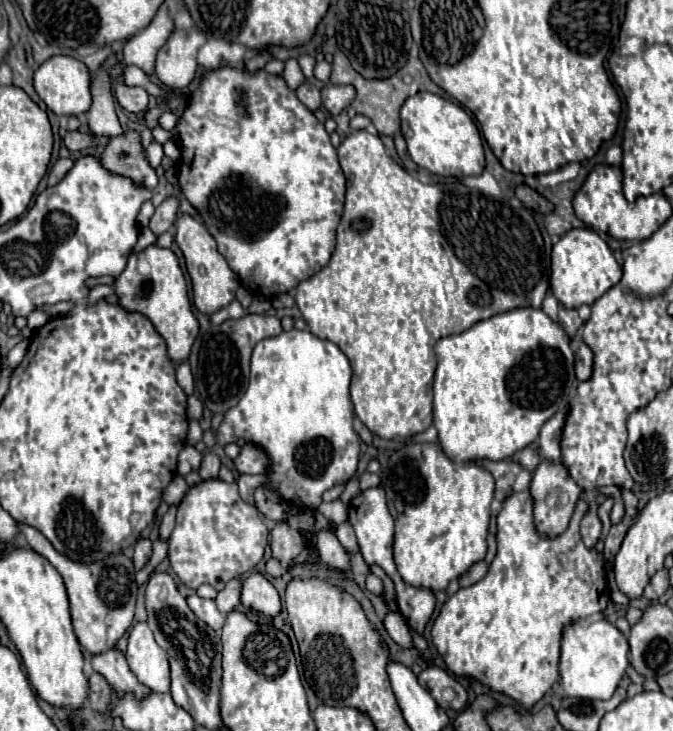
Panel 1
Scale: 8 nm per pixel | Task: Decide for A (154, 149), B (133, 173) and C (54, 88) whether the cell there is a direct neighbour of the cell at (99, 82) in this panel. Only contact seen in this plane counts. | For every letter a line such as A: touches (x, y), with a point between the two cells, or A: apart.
A: apart
B: touches (116, 135)
C: touches (90, 94)

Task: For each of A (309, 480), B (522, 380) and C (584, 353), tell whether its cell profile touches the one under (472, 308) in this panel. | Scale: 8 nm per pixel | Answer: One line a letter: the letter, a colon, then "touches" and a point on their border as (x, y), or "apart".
A: touches (349, 365)
B: touches (458, 333)
C: apart

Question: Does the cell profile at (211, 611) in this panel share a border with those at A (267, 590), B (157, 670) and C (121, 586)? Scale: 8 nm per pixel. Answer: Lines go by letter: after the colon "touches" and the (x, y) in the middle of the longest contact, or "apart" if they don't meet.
A: apart
B: apart
C: apart

